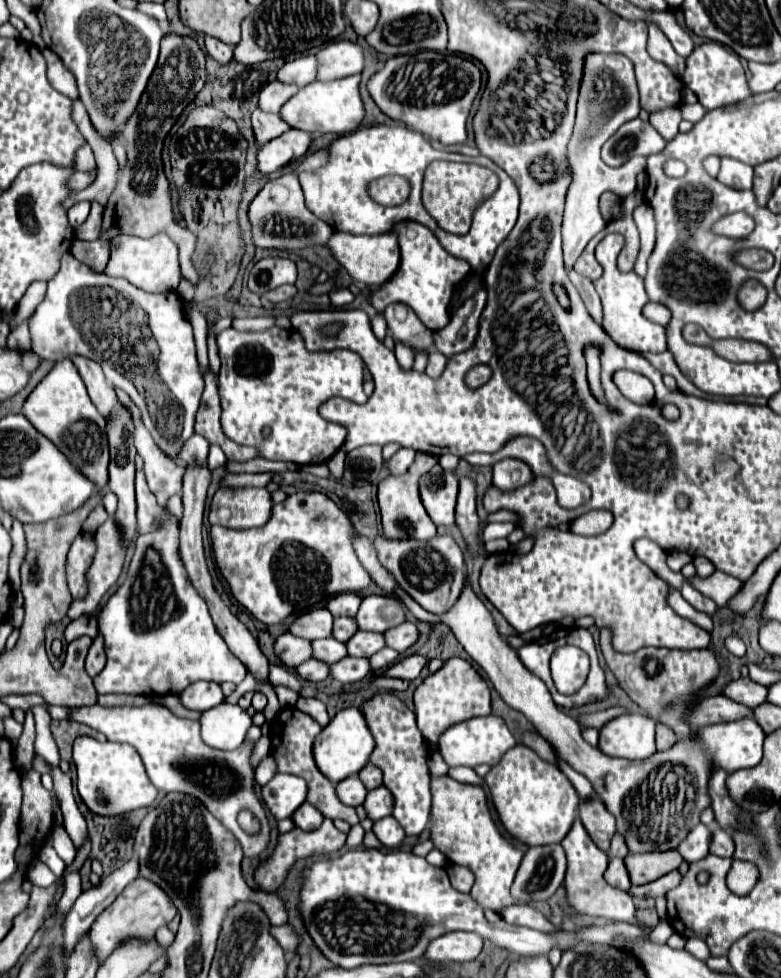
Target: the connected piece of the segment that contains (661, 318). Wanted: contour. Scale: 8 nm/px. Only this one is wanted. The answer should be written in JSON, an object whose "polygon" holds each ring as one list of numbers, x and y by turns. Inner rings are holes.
{"polygon":[[649,302,647,308,643,308,643,314,651,320,651,322,657,322,661,326,667,326,669,320,671,320,671,310,663,304,657,304,657,302]]}

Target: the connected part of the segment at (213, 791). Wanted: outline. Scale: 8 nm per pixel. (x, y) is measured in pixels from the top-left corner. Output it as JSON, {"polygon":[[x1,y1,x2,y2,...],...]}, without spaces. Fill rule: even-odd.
{"polygon":[[97,704,69,708,69,718,103,732,109,742,125,742,135,746,141,754,147,776,153,786,165,794,179,792,199,800,241,842,245,858,257,858,267,848,271,838,271,826,267,820,267,808,255,794,255,766,251,764,251,756,255,750,253,740,245,740,235,750,217,750,203,742,199,720,179,718,169,708,157,704,115,708,105,708],[243,808,259,816,263,836,247,836,239,828,237,814]]}

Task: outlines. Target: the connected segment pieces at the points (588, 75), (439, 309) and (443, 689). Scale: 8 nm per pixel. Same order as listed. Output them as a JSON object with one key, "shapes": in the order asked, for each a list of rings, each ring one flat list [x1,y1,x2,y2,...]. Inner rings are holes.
{"shapes":[[[609,54,609,56,589,56,587,58,587,66,585,66,585,76,583,76,583,84,581,84,581,94,579,94,579,102,577,102,577,122,575,122,575,132,569,144,569,164,573,168,573,184,567,192,567,200,565,200,565,214,563,214,563,254,565,254,565,270,569,272,571,282,575,284,575,288,579,290,589,314,593,316,595,322,601,324,601,302,599,302,599,294,595,292,595,286,589,278,577,274,573,270,575,260,581,256,581,252,585,250,587,242,606,226,606,221,601,215,599,206,599,196,603,194,603,190,615,192,617,196,627,196,627,192,635,190,635,178,637,174,646,169,645,156,632,156,623,166,619,168,611,168,601,160,601,146,607,142,609,136,613,136,617,132,617,128,621,124,625,124,631,118,637,118,637,106,639,106,639,92,637,92,637,84,635,84,635,66,633,62,623,56,623,54]],[[402,221,393,226,393,232,399,236,399,246,401,246,401,264,395,272,395,276,381,286,379,292,369,294,371,304,375,310,385,310,393,302,403,302,413,312,417,318,429,328,429,330,439,330,449,324,449,300,453,296,455,286,471,272,471,266,467,260,461,260,453,254,449,254,437,236,429,228,414,221],[419,252,425,254,425,258,419,256]],[[449,658,441,670,429,674,423,680,423,684,415,690,417,726,429,744,437,744,439,732,443,732,443,728,449,728,459,720,469,720,487,714,491,714,491,698,487,682,463,658]]]}

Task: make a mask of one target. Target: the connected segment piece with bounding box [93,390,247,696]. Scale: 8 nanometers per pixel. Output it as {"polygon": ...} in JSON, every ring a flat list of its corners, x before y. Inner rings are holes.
{"polygon":[[117,390,119,402,131,410,135,420,135,446,137,454,145,460,145,476,149,490,155,494,157,504,161,506,161,522,157,530,141,534,137,538,135,554,129,564,127,580,117,588,109,602,99,612,99,632,105,640,107,664,93,684,99,694,125,692,125,694,179,694,187,686,199,680,207,682,243,682,247,668,237,660,221,640,215,624,209,616,207,604,195,586,189,580,185,564,179,552,179,524,169,518,167,502,171,496,181,494,183,466,177,466,173,460,167,460,157,444,151,440,147,428,143,428,139,410,131,398]]}

